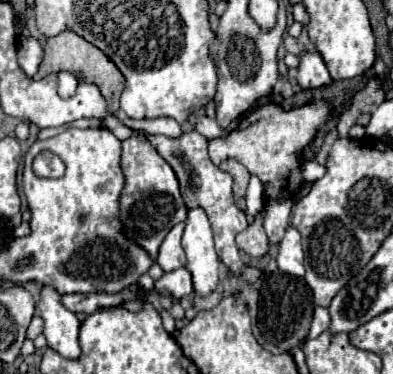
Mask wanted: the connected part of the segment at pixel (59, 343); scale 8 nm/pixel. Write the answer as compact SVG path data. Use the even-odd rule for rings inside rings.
M42 286L40 290L40 318L44 318L42 334L46 336L48 346L64 358L78 358L80 322L74 312L62 306L60 294L52 286Z

